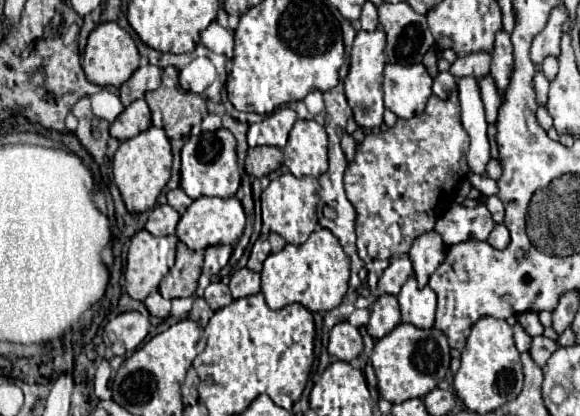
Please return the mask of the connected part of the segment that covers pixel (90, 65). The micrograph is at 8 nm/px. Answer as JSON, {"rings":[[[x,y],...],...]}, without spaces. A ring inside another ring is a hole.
{"rings":[[[104,22],[92,30],[82,56],[82,68],[92,84],[120,88],[134,74],[138,64],[140,64],[140,54],[132,36],[126,30],[122,30],[116,22]]]}

